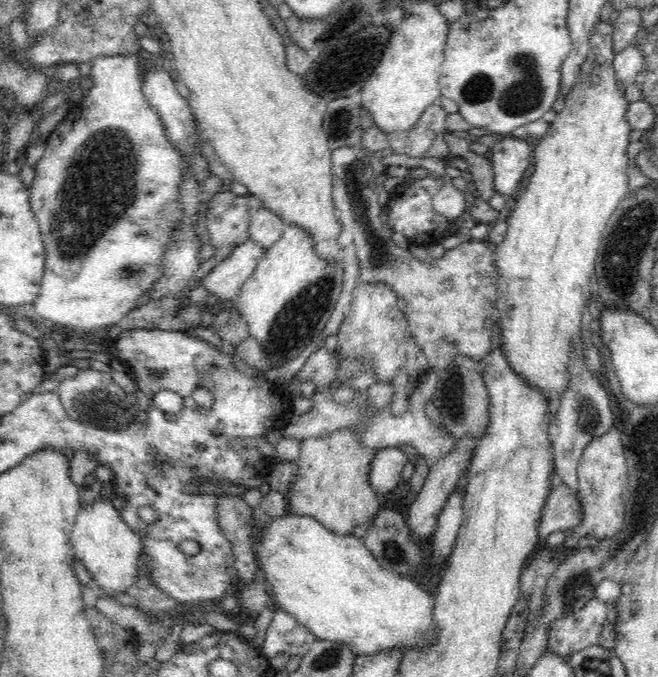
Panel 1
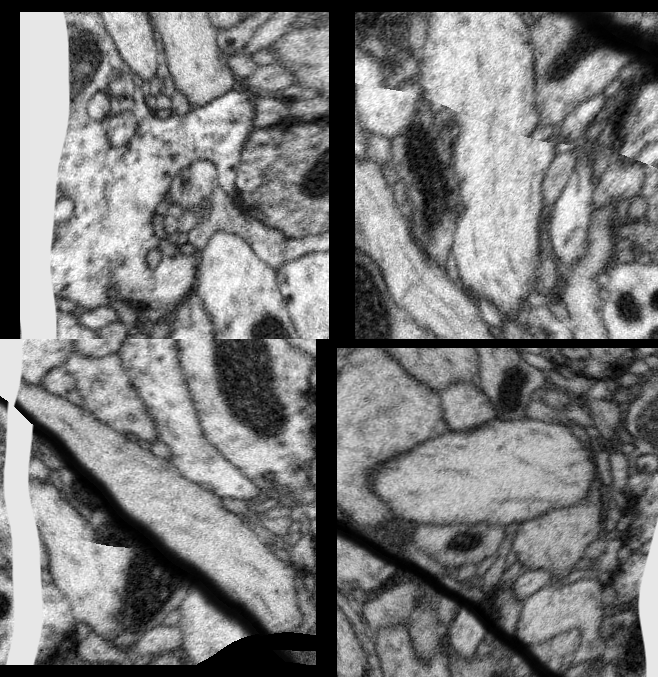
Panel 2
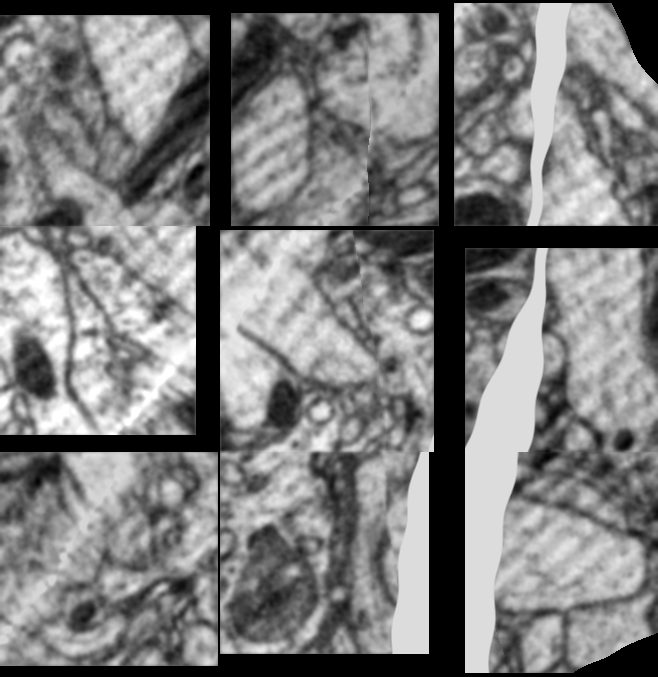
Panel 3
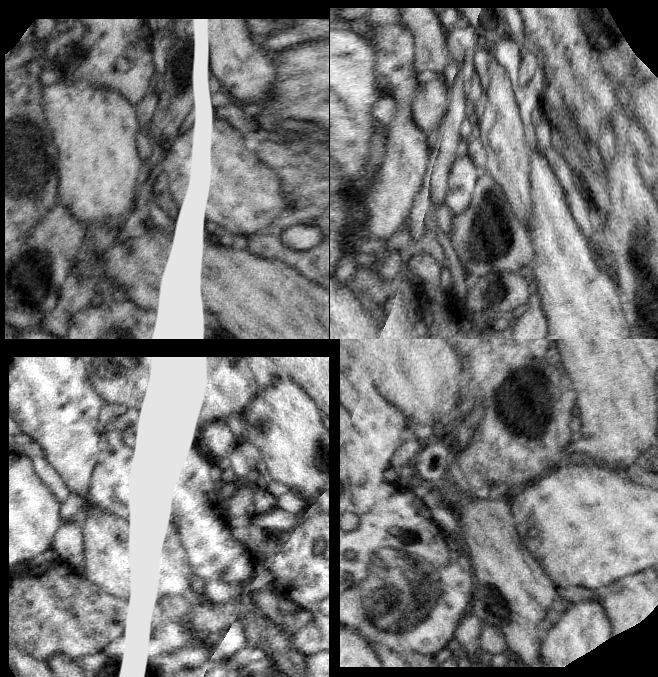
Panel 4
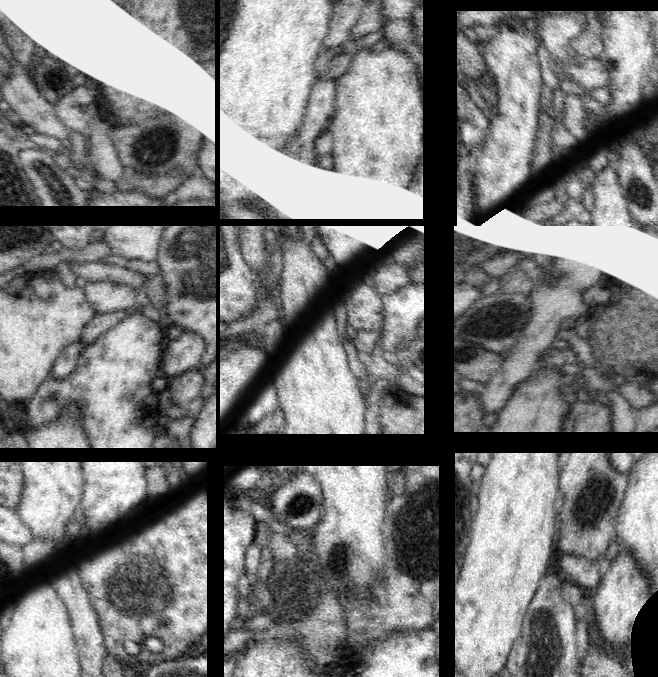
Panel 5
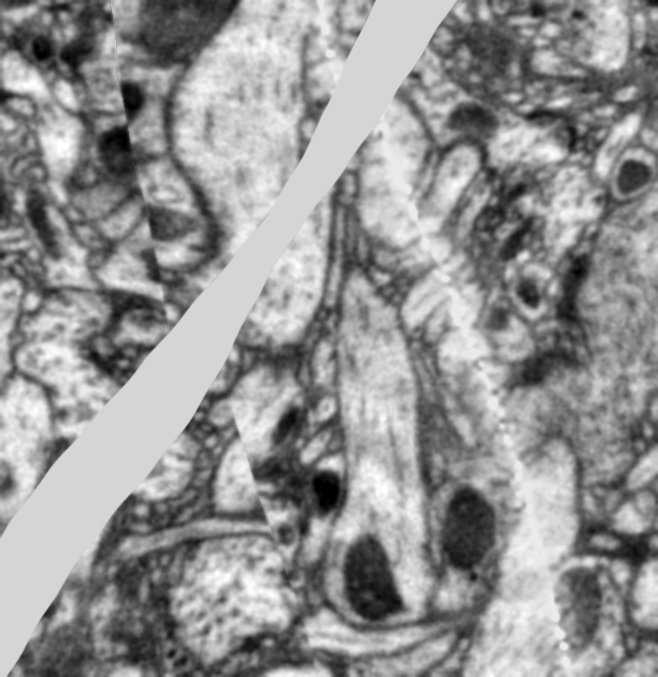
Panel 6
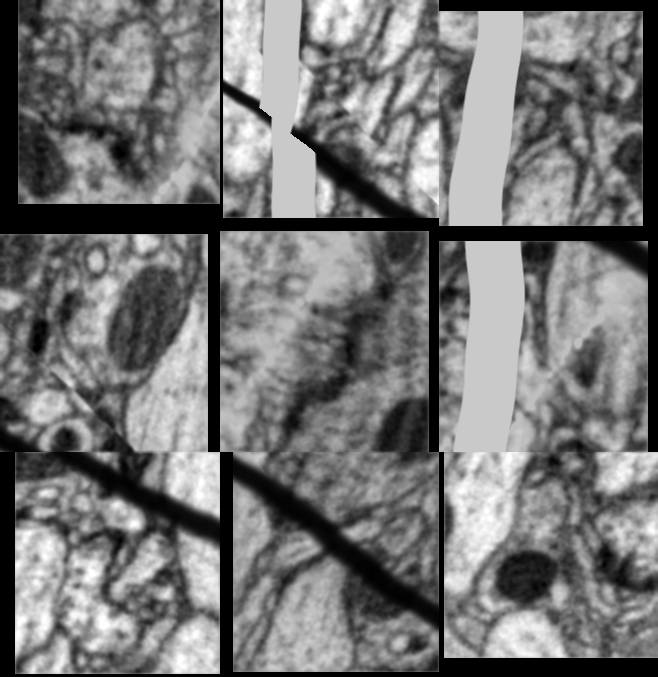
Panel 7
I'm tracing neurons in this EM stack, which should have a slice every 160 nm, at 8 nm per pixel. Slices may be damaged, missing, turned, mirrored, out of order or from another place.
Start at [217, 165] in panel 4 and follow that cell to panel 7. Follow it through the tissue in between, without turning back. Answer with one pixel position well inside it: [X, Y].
[541, 200]

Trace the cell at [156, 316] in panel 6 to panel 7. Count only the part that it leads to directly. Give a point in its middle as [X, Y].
[155, 554]

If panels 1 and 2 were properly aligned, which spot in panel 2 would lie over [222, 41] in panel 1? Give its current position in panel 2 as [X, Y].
[219, 565]

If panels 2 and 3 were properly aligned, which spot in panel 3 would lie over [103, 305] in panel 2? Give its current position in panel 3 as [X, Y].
[224, 417]

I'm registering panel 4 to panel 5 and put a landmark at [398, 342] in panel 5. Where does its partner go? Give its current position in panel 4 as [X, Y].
[470, 279]

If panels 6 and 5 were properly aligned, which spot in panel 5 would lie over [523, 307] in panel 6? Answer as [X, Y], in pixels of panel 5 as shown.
[505, 340]

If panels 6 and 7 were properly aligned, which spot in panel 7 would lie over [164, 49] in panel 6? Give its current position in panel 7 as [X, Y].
[134, 352]

